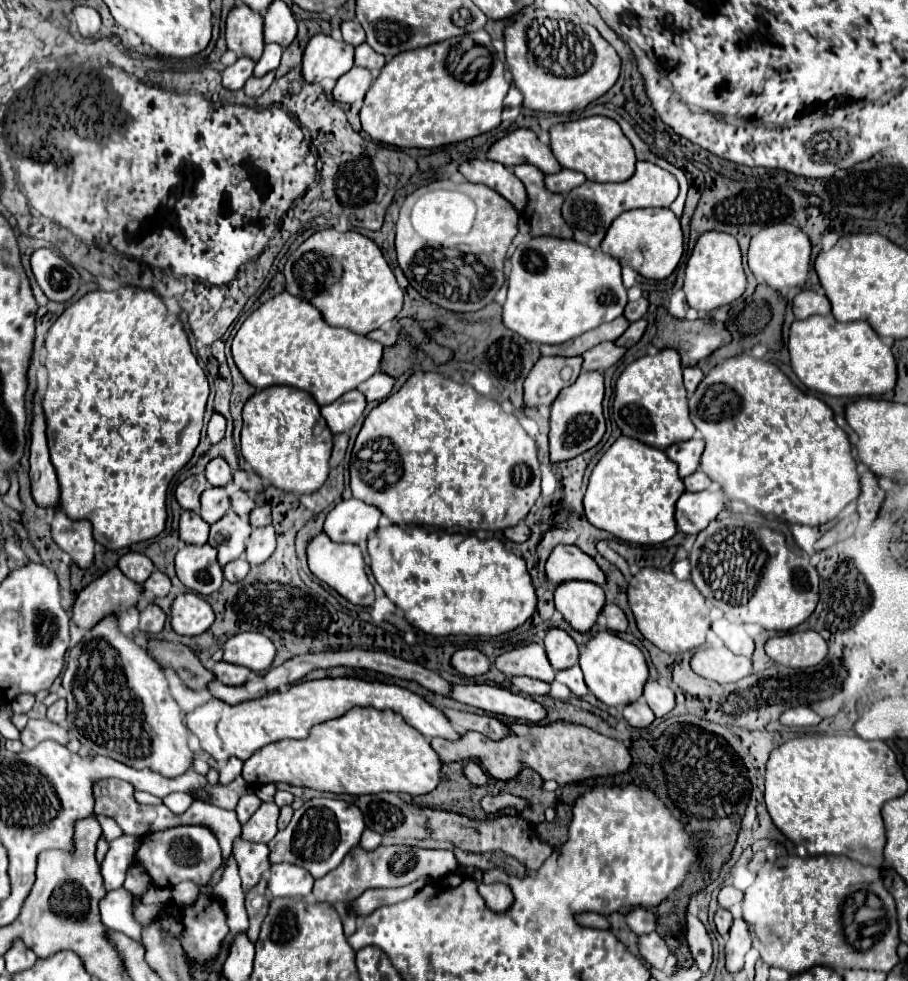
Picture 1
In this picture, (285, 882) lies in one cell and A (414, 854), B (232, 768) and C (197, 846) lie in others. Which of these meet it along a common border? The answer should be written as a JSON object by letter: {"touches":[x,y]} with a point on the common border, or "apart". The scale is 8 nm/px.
{"A":{"touches":[312,888]},"B":"apart","C":"apart"}

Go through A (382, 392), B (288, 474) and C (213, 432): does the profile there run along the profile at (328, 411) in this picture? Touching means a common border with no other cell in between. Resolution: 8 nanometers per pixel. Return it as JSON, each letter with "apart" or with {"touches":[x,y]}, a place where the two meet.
{"A":{"touches":[363,394]},"B":{"touches":[325,420]},"C":"apart"}

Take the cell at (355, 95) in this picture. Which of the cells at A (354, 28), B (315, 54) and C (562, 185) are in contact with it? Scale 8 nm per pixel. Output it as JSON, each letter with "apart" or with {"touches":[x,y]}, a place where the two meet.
{"A":"apart","B":{"touches":[347,71]},"C":"apart"}

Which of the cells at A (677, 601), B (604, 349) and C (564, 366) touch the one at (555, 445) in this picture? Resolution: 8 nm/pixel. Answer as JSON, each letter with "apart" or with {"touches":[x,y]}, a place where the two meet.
{"A":"apart","B":{"touches":[592,370]},"C":{"touches":[562,389]}}

